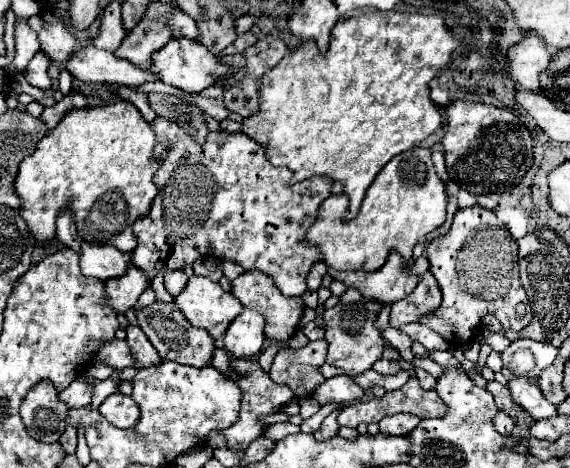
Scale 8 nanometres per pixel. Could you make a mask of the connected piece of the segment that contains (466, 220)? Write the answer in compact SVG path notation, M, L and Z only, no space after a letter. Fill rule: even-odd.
M481 206L457 210L451 230L427 246L427 258L443 300L435 312L419 318L419 324L437 332L449 346L461 348L471 342L481 326L481 318L487 314L495 314L503 330L523 330L531 322L531 308L527 308L525 318L519 320L515 316L517 304L527 306L529 300L519 282L517 244L493 210Z

